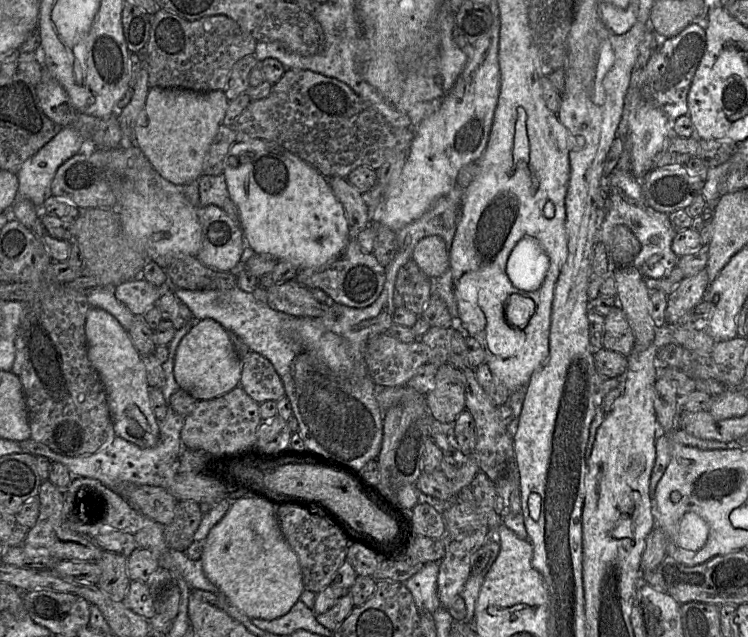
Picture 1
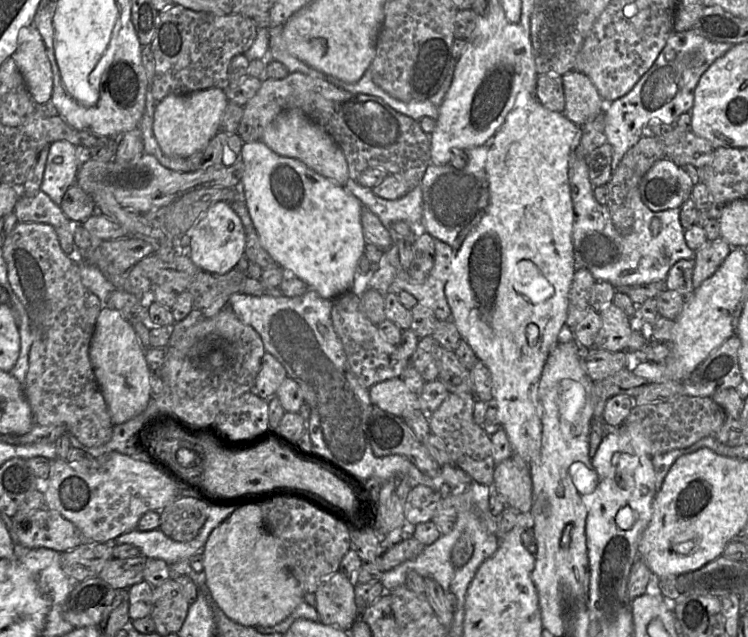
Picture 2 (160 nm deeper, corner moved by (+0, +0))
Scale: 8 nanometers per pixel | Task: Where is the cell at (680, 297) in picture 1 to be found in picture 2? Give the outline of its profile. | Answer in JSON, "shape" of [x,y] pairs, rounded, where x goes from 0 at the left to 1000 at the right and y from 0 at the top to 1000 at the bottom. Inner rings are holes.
{"shape":[[[960,372],[956,377],[945,377],[929,394],[928,454],[933,452],[959,425],[977,392],[979,388],[967,374]]]}

